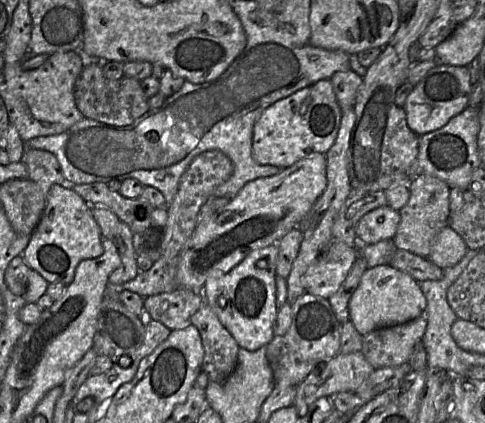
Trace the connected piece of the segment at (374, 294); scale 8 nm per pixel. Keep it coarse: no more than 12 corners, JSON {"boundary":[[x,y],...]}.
{"boundary":[[368,268],[349,301],[365,336],[414,320],[426,297],[409,274]]}

